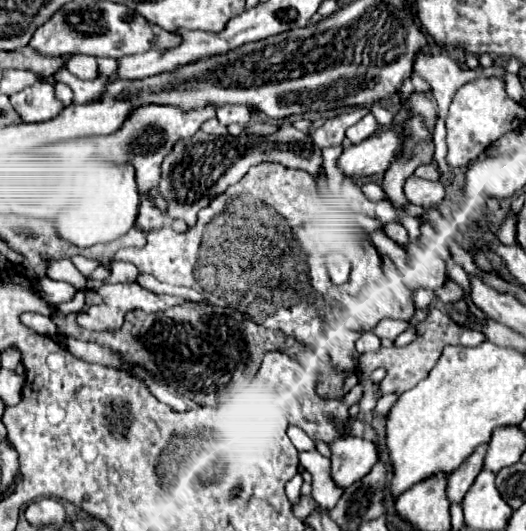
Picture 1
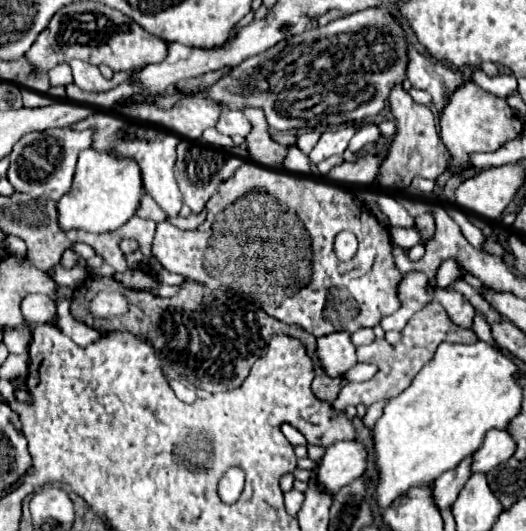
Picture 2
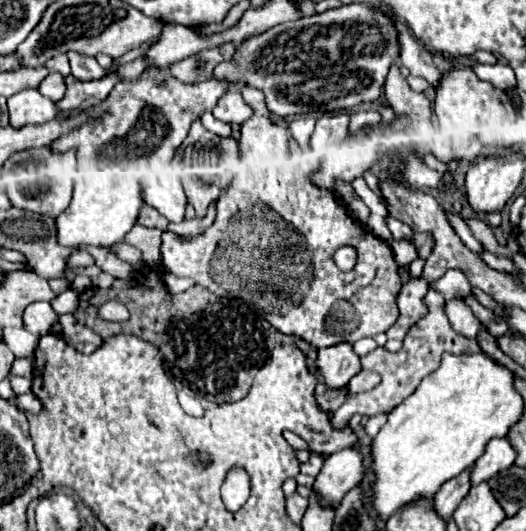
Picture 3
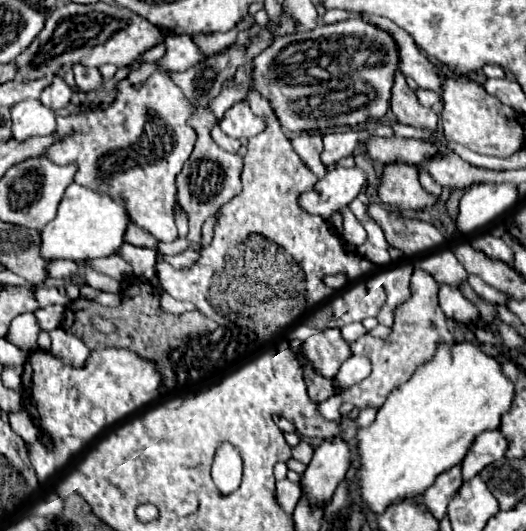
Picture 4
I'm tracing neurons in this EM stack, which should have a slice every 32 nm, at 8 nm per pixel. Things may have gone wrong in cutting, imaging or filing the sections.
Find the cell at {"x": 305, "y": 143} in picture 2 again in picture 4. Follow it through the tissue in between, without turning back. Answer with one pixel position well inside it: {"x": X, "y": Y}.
{"x": 308, "y": 148}

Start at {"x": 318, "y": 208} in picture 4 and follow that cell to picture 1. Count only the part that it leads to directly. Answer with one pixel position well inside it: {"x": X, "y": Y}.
{"x": 374, "y": 156}

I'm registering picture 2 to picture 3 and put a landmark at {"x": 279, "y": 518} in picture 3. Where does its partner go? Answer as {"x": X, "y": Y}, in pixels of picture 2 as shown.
{"x": 273, "y": 512}

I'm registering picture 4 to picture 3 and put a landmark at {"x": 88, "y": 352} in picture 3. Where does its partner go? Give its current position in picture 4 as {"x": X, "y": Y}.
{"x": 78, "y": 365}

